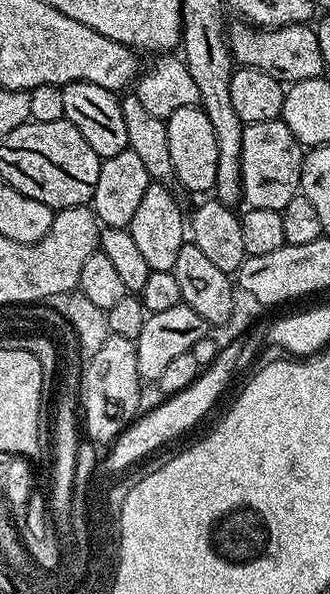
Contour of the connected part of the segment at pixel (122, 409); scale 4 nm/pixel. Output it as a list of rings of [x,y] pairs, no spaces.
[[[112,334],[101,344],[92,358],[86,359],[87,367],[79,378],[77,406],[81,411],[81,426],[92,443],[110,444],[139,417],[143,402],[144,383],[137,372],[137,348],[134,338]]]

